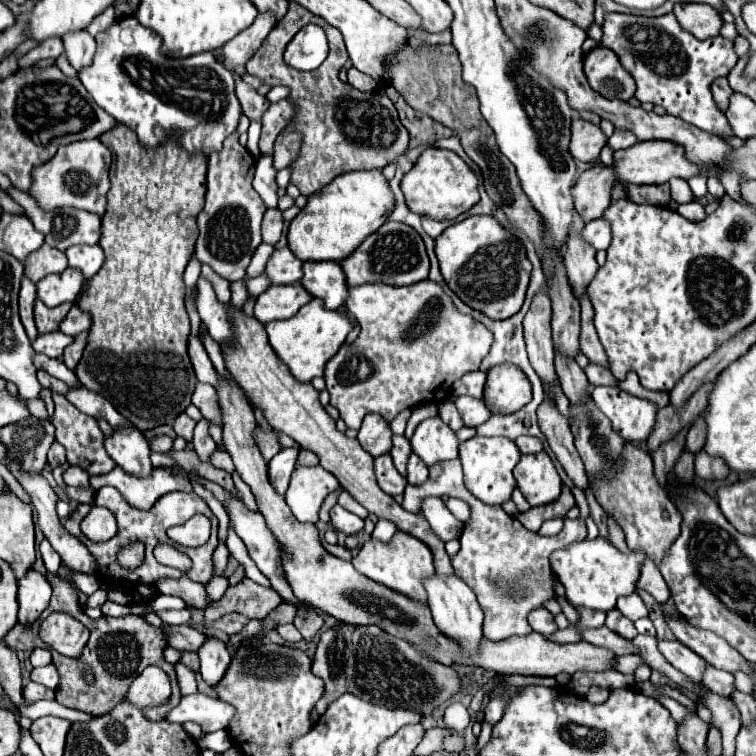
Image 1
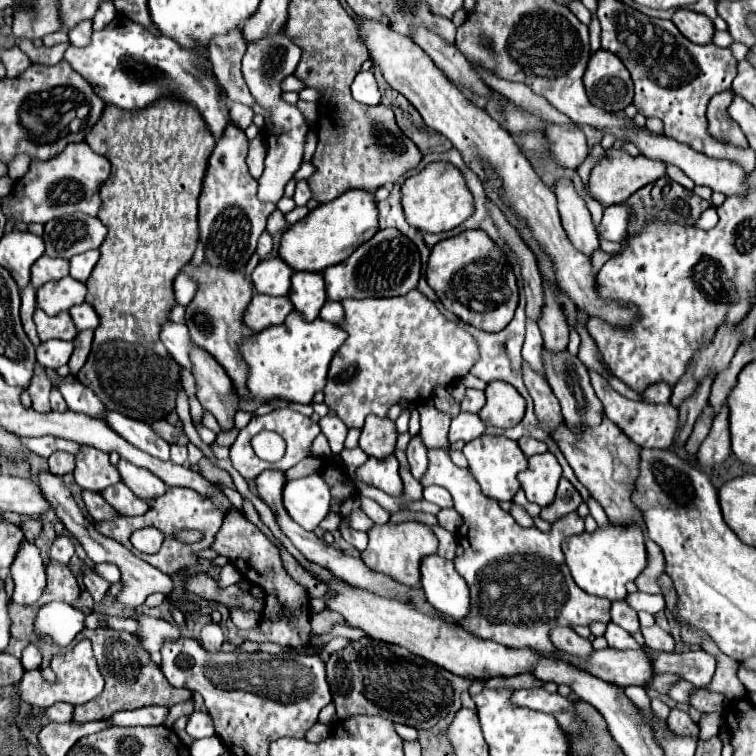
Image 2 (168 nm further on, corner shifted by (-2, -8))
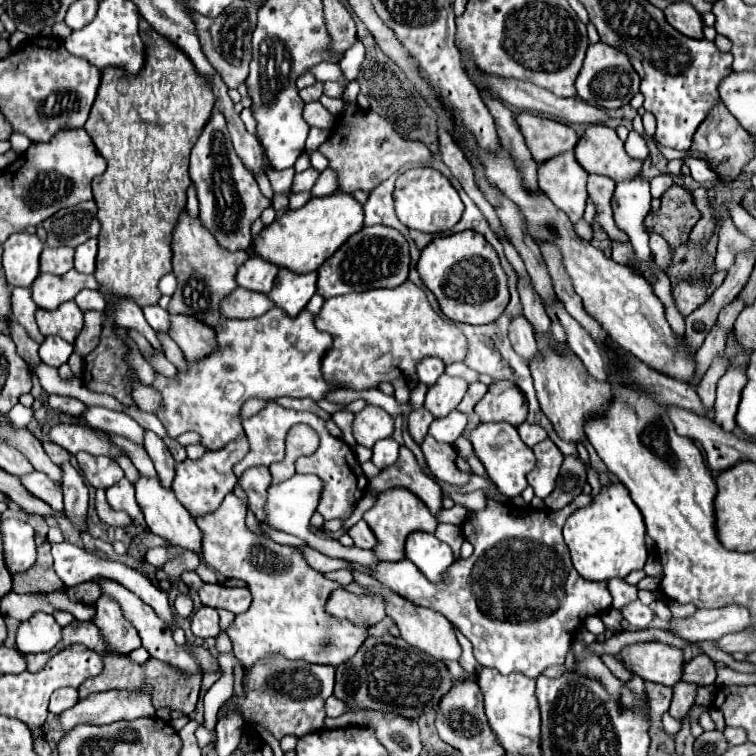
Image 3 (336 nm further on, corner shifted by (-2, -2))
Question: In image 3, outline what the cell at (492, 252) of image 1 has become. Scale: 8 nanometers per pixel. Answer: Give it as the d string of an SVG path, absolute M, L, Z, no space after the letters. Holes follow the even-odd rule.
M477 231L435 237L421 251L417 271L425 287L429 287L429 291L437 297L441 311L453 321L469 325L493 323L507 307L509 301L507 277L499 265L495 249Z

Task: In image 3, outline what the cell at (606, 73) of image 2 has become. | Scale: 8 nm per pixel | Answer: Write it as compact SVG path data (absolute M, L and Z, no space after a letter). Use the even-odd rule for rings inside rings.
M595 43L595 45L589 45L587 49L587 57L583 61L583 67L575 85L577 85L579 99L587 103L595 103L597 107L603 107L603 109L619 109L627 105L631 97L639 91L639 75L623 51L609 47L605 43Z

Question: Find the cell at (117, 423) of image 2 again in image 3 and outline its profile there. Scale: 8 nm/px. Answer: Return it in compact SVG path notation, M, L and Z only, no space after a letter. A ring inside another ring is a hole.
M147 431L147 435L145 435L145 451L149 453L149 457L157 469L157 477L159 477L161 485L171 489L171 483L175 477L175 459L171 457L165 443L153 431Z

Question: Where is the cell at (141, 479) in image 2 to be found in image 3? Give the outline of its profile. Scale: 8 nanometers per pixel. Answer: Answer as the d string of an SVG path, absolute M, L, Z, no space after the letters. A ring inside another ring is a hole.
M139 477L139 481L135 483L135 491L137 491L137 503L145 515L145 521L149 525L149 531L153 531L155 535L163 537L167 543L193 551L193 553L201 553L201 541L203 541L203 533L197 527L195 519L191 517L191 513L177 501L175 493L161 487L159 479L145 479Z

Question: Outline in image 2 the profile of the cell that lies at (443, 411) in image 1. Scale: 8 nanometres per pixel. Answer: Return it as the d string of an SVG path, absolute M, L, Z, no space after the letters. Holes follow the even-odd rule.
M437 387L435 389L435 399L433 399L433 403L435 403L435 407L439 409L439 411L443 411L443 413L447 413L447 415L451 415L451 417L457 417L459 415L459 403L455 403L453 401L453 397L449 395L449 391L447 389L443 389L443 387Z

